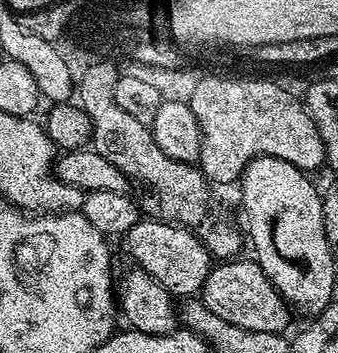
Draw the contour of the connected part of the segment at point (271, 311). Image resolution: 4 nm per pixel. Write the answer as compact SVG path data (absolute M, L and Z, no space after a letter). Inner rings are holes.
M226 259L215 264L210 270L208 279L204 279L200 290L200 299L212 315L220 315L224 323L232 323L236 327L244 327L248 331L264 331L265 333L282 333L290 321L292 309L277 289L264 275L257 260Z

